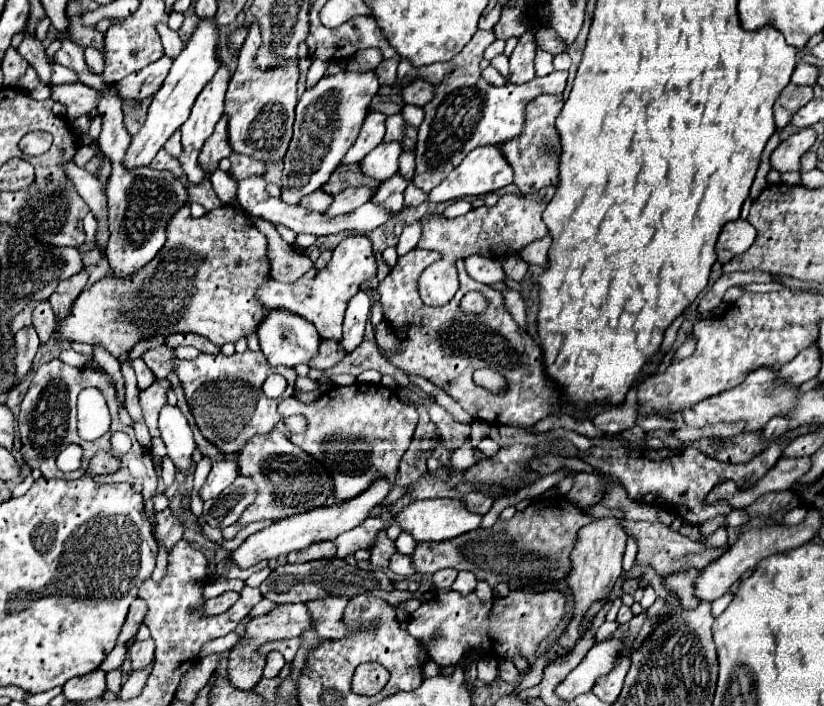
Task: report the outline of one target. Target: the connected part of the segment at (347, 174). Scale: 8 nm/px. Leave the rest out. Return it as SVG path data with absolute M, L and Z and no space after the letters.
M339 165L339 169L331 175L327 185L323 185L323 191L331 195L339 195L347 187L357 187L357 185L377 185L377 181L365 177L359 169L359 165Z

